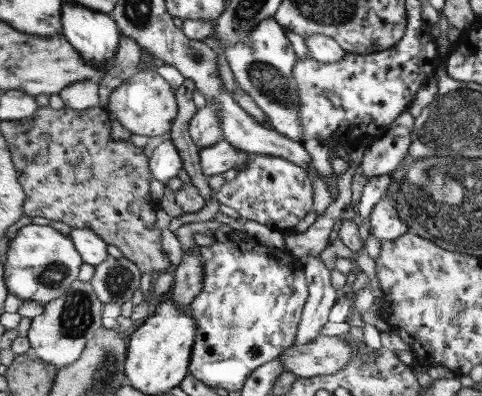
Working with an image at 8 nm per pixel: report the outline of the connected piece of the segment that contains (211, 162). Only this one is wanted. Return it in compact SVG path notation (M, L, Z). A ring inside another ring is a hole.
M220 140L199 150L202 171L207 178L220 175L238 165L243 170L249 162L249 152L236 149L228 140Z

